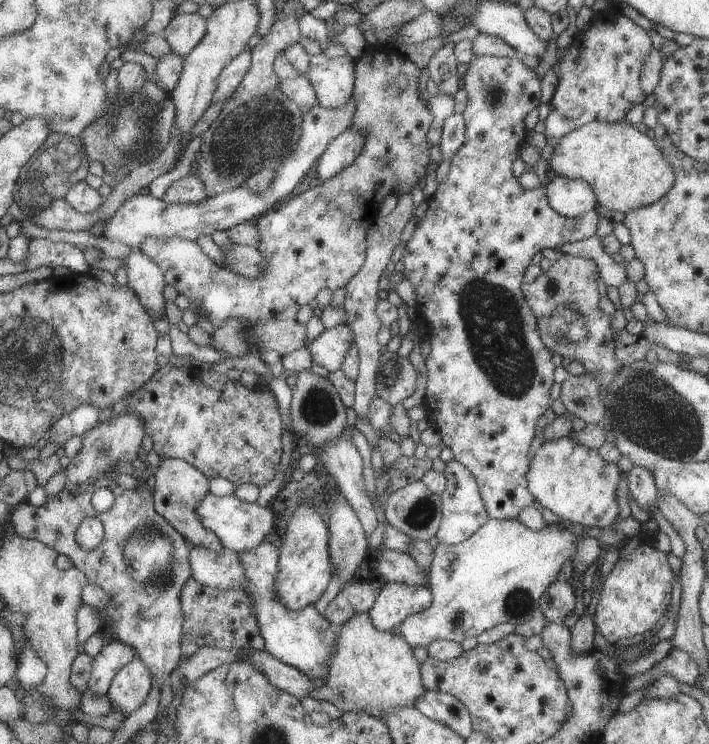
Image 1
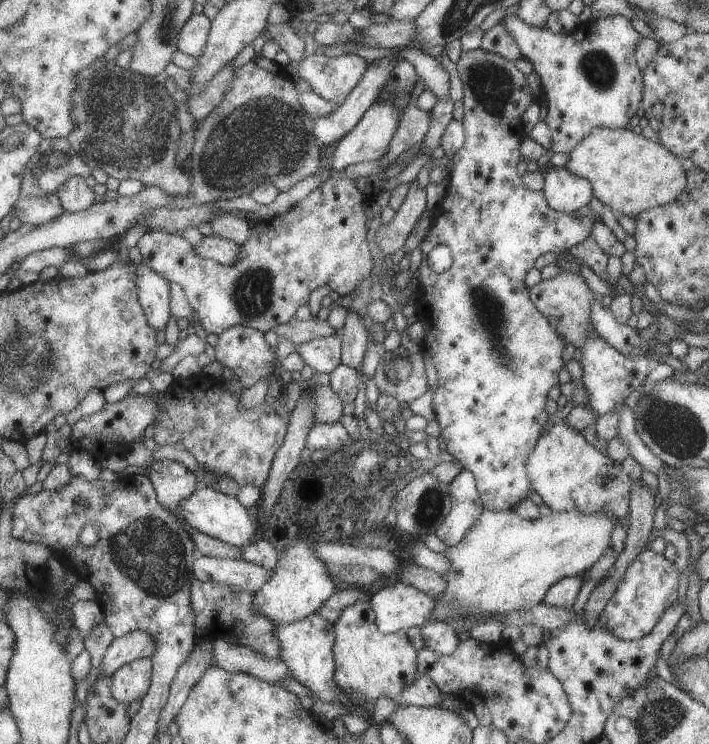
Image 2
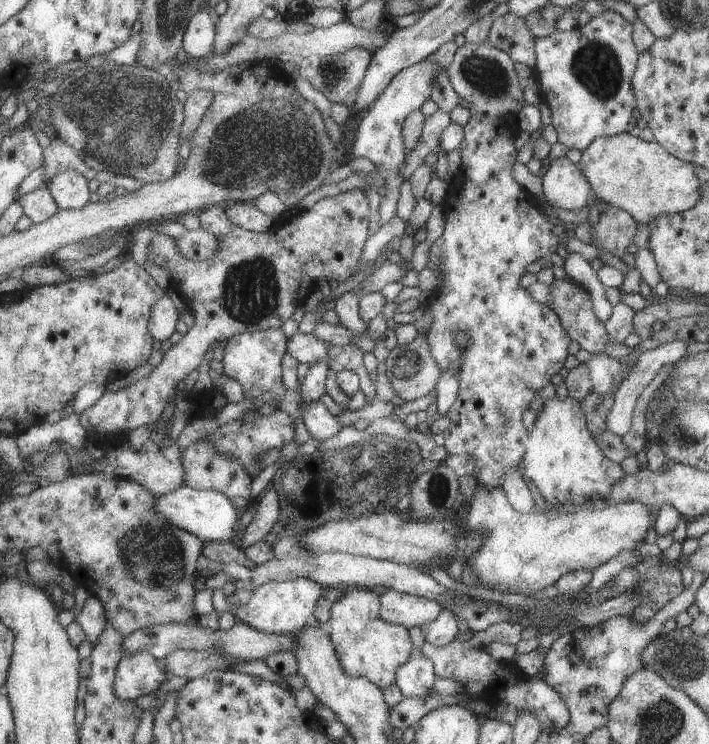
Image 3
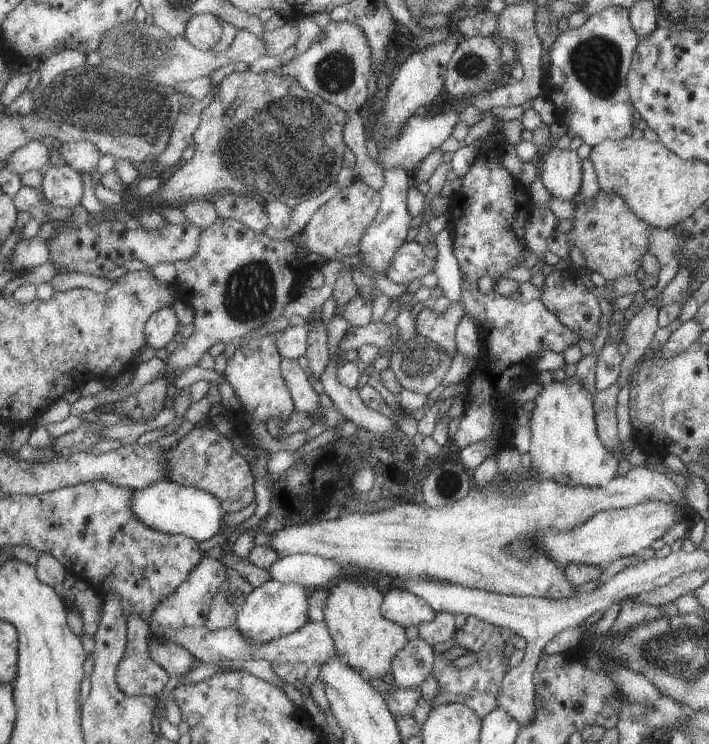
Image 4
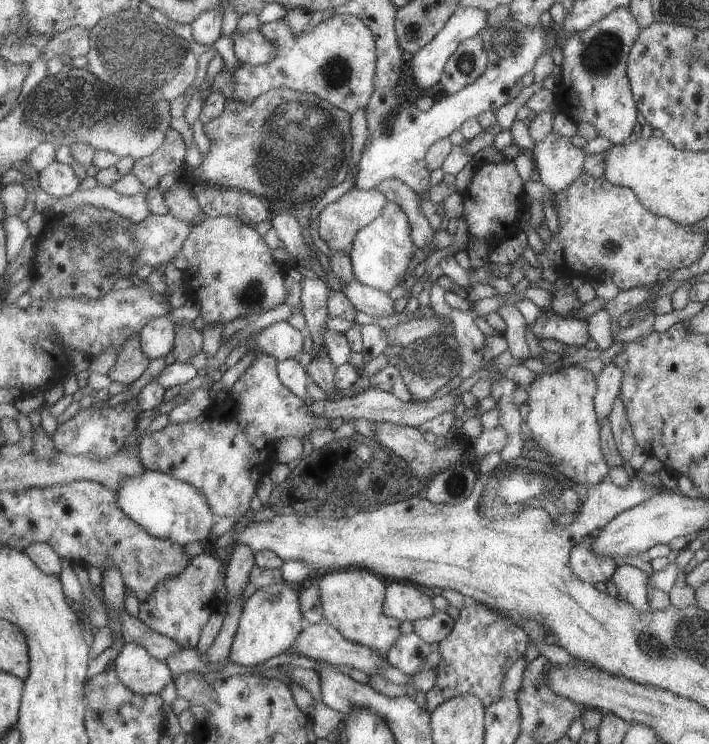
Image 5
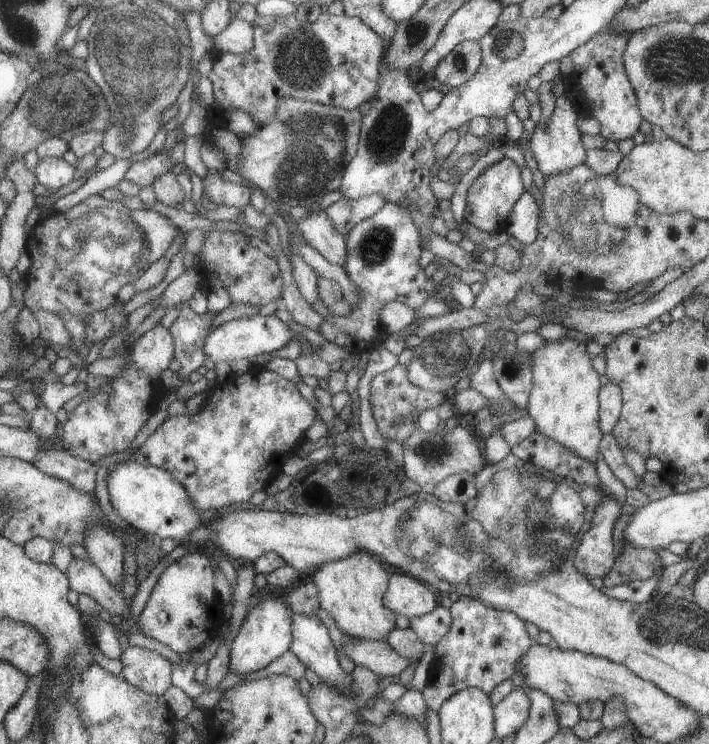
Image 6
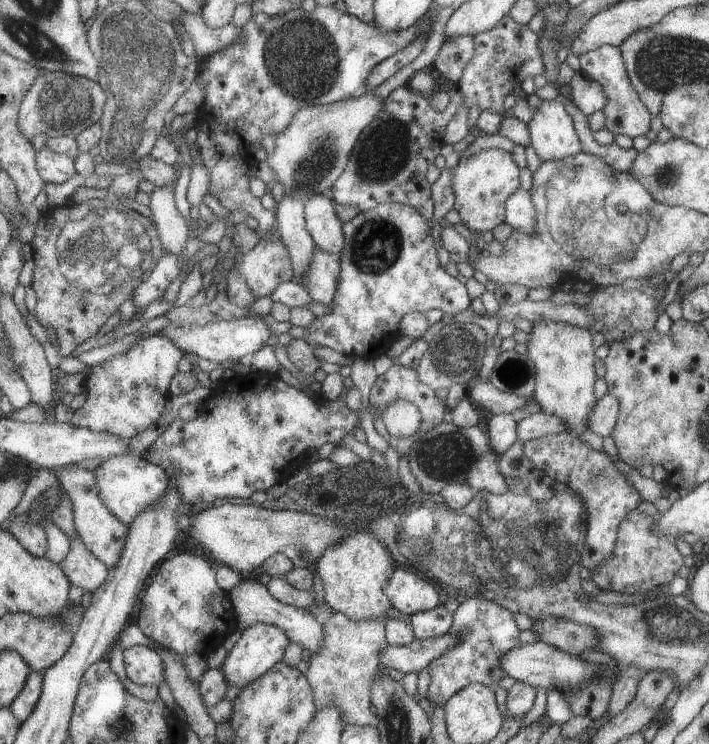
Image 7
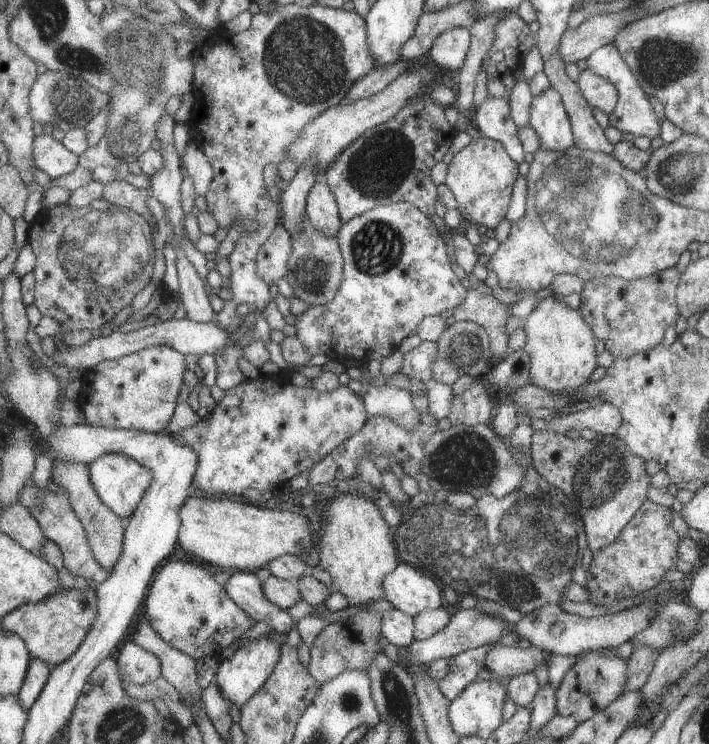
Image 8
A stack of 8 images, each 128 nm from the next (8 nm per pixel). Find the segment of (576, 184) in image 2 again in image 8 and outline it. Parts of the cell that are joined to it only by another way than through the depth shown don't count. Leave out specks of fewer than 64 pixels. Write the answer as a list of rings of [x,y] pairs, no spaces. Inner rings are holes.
[[[553,87],[532,97],[528,125],[539,137],[539,149],[563,152],[573,147],[574,135],[569,128],[569,121],[565,104]]]

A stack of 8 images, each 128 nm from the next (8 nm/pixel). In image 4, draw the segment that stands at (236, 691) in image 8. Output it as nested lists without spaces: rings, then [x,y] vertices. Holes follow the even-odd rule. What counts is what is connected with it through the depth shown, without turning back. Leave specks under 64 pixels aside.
[[[277,581],[263,582],[258,588],[246,595],[239,606],[234,627],[251,642],[270,642],[298,631],[308,621],[307,604],[310,603],[309,592],[305,586],[296,583],[280,584]]]

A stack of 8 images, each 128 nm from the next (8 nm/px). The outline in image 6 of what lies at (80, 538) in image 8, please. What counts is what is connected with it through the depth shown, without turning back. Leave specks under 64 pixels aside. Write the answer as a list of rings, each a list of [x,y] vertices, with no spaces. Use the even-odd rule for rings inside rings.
[[[72,557],[65,573],[70,579],[71,590],[78,594],[87,594],[110,615],[118,615],[119,621],[127,618],[129,607],[126,606],[124,594],[88,558]]]

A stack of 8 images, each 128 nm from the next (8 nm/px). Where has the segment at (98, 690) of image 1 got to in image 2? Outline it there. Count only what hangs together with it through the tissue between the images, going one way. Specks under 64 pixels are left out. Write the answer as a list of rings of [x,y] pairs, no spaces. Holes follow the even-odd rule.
[[[131,631],[114,638],[100,660],[99,675],[110,677],[119,667],[133,659],[150,658],[156,651],[152,636],[145,631]]]

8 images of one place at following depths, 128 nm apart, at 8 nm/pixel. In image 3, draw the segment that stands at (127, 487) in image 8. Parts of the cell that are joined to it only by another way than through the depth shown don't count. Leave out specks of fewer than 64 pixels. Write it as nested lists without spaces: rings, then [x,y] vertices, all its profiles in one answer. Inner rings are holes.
[[[188,486],[175,488],[174,491],[155,496],[152,510],[160,514],[167,522],[191,533],[204,541],[236,540],[233,526],[237,522],[237,510],[223,493],[211,489],[194,489]]]

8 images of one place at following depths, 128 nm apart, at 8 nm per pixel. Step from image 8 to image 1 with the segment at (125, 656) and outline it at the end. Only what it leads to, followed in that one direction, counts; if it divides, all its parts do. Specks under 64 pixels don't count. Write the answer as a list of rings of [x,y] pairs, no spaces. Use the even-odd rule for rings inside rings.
[[[133,658],[114,676],[105,694],[113,711],[125,717],[143,704],[151,680],[150,671],[139,658]]]

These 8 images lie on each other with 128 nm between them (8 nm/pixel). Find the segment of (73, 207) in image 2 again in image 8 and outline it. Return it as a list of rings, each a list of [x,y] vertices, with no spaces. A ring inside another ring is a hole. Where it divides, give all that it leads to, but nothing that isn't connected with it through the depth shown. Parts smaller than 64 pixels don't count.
[[[46,128],[34,138],[32,164],[54,179],[69,174],[78,164],[78,156],[65,148],[60,140],[53,139]]]

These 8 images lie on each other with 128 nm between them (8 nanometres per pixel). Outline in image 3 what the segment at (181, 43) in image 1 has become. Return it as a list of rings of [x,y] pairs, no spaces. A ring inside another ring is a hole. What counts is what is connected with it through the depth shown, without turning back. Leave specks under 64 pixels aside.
[[[199,10],[188,18],[182,36],[181,53],[197,59],[212,52],[216,26],[207,14],[207,10]]]

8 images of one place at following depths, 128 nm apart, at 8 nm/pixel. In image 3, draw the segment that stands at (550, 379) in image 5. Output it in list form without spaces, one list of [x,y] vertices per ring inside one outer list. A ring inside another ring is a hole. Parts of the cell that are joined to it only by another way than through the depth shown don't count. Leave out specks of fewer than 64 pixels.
[[[568,395],[565,398],[553,396],[545,399],[541,411],[533,422],[531,434],[527,437],[526,451],[523,453],[521,466],[523,466],[527,478],[530,478],[533,482],[543,500],[551,506],[563,501],[580,503],[591,497],[602,499],[604,494],[625,475],[619,463],[613,464],[611,460],[607,460],[601,454],[601,450],[597,448],[595,440],[589,434],[580,402]]]

